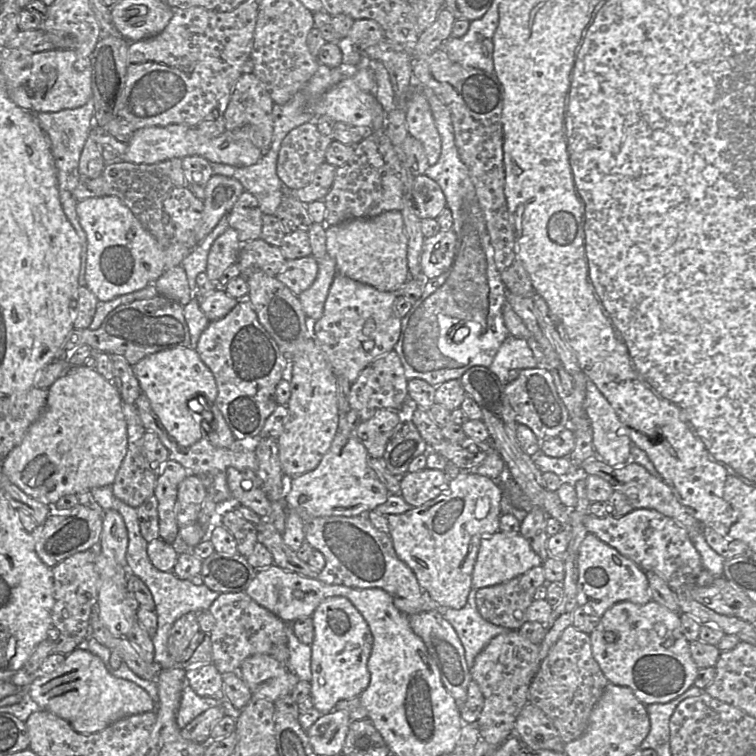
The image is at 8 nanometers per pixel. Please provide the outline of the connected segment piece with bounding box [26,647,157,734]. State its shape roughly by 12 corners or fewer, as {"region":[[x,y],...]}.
{"region":[[83,647],[26,691],[92,734],[156,710]]}

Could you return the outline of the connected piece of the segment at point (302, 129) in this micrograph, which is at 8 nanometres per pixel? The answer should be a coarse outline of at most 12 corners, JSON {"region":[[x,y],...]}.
{"region":[[315,121],[284,137],[276,172],[305,187],[332,138]]}

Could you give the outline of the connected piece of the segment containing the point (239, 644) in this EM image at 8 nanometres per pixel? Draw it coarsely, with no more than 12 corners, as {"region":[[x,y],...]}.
{"region":[[244,591],[208,612],[212,663],[238,673],[246,658],[287,645],[287,623]]}

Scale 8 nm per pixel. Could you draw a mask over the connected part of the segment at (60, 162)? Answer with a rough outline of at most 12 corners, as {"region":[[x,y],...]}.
{"region":[[94,98],[75,109],[40,112],[63,211],[81,242],[79,286],[86,286],[87,237],[67,189],[92,129]]}

